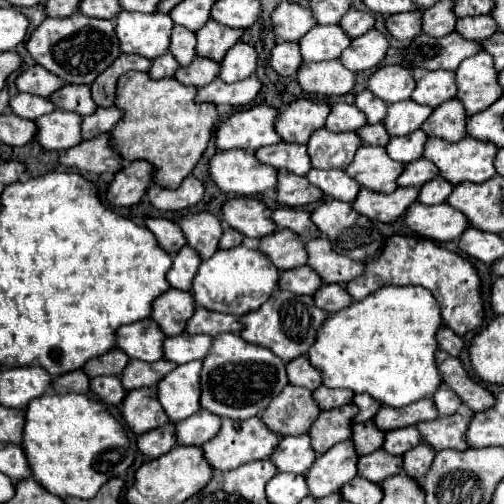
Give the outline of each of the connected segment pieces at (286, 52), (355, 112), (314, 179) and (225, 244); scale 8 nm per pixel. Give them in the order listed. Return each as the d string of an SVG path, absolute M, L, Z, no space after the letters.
M280 42L272 48L268 64L280 76L294 76L302 58L298 52L298 42Z
M338 102L330 108L330 116L326 118L324 126L332 132L350 132L350 130L358 130L364 124L366 124L366 118L356 106Z
M310 170L306 174L306 178L310 180L310 184L314 184L316 188L322 190L324 196L332 198L332 200L344 200L344 202L352 202L360 190L358 182L352 180L346 172L342 170Z
M226 228L224 234L222 234L222 240L218 244L220 250L226 250L226 248L236 248L240 242L242 242L242 234L238 230L232 230L232 228Z

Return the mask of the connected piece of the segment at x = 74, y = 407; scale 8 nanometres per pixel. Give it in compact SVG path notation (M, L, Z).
M46 394L26 408L22 444L32 478L54 496L94 498L110 478L122 478L136 458L136 446L128 440L120 422L106 406L86 394Z

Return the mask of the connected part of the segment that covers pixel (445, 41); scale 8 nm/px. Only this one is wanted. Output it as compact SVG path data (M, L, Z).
M454 32L442 38L418 34L402 50L402 66L454 72L464 58L470 58L478 50L480 50L478 42L464 40L460 34Z

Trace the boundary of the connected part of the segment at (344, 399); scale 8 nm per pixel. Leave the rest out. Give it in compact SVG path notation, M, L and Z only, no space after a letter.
M320 386L314 390L314 400L318 400L318 408L322 408L322 410L344 406L352 400L352 396L354 396L354 392L350 392L350 390L330 390L326 386Z

